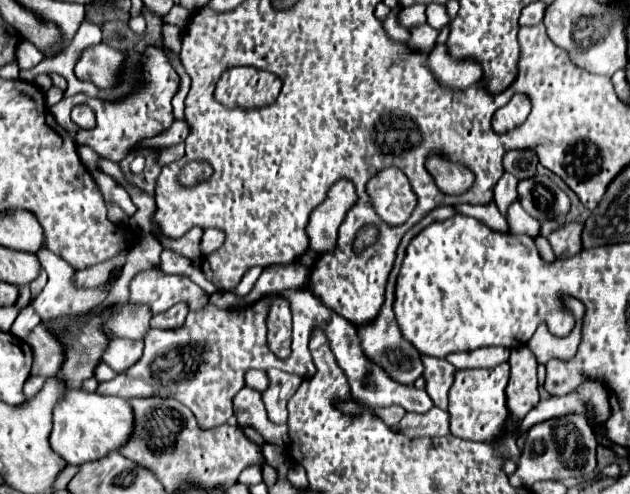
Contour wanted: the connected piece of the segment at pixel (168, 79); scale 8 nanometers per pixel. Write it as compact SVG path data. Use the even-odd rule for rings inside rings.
M146 48L144 52L144 64L142 64L142 76L146 86L136 92L136 96L120 100L120 102L102 102L96 98L88 98L84 94L76 94L72 98L62 98L58 104L50 106L52 116L56 118L56 122L78 142L78 144L86 144L90 148L94 148L102 158L112 160L112 162L120 162L124 160L128 154L132 154L140 140L156 136L164 130L168 130L172 126L172 96L178 90L178 74L174 72L174 68L168 64L168 58L164 54L164 50L160 48ZM72 104L86 104L94 110L96 114L96 128L92 130L82 130L78 128L72 120L70 120L70 110Z

